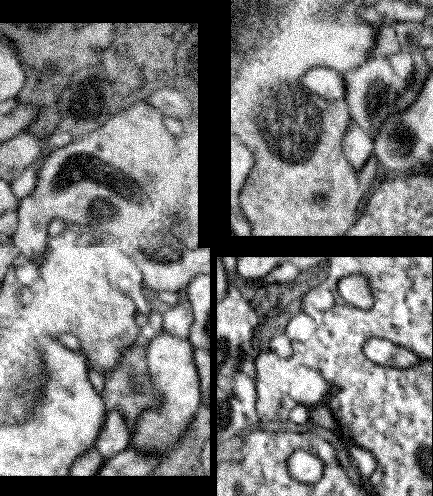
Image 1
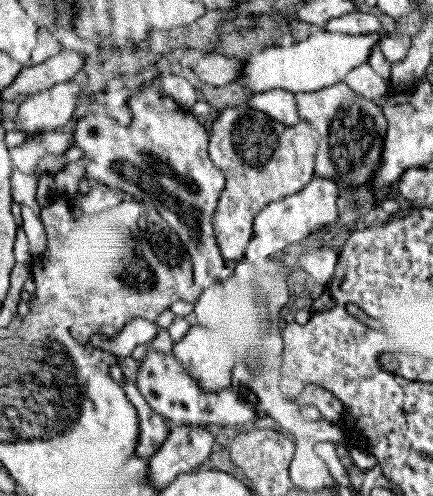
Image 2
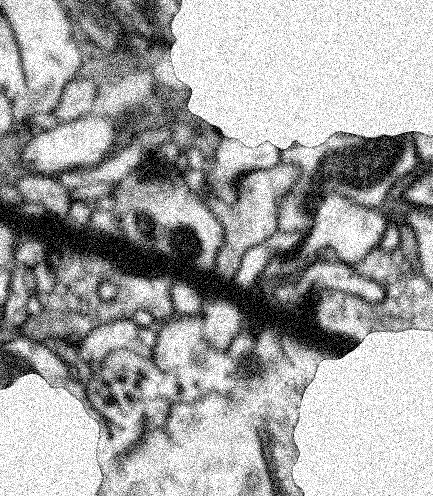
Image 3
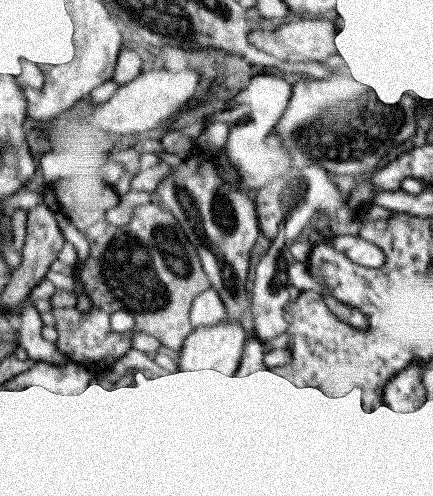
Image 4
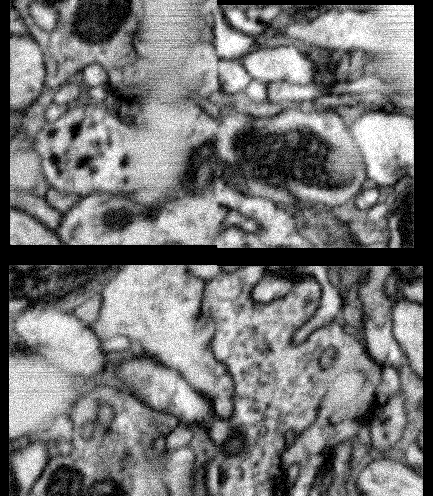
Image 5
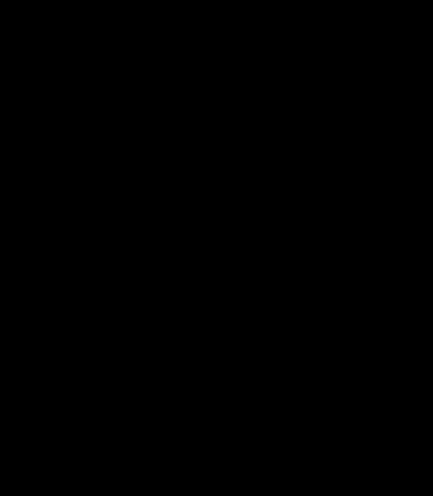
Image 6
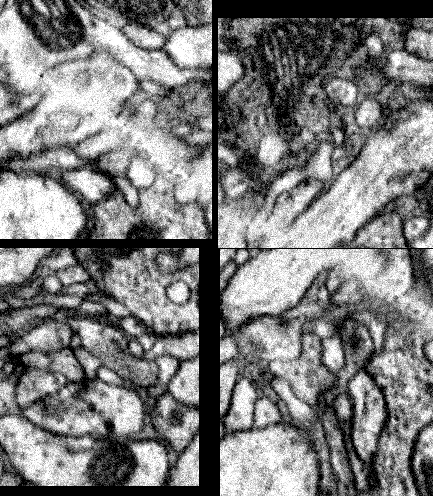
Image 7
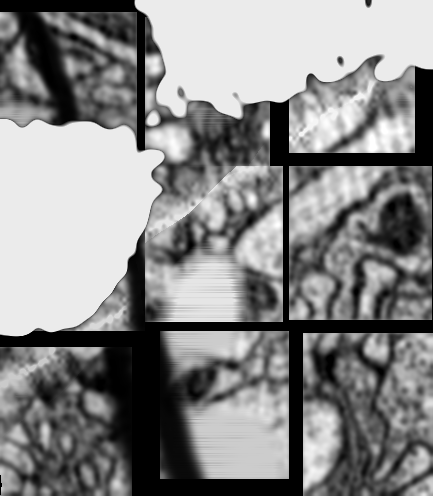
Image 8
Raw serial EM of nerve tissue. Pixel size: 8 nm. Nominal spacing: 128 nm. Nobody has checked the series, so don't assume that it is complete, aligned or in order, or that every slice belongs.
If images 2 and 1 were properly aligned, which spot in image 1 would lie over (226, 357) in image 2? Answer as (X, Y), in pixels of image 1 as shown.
(198, 353)

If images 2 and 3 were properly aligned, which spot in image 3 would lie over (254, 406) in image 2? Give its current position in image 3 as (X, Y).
(252, 376)

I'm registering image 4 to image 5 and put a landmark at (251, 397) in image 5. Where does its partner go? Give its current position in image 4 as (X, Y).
(383, 359)

